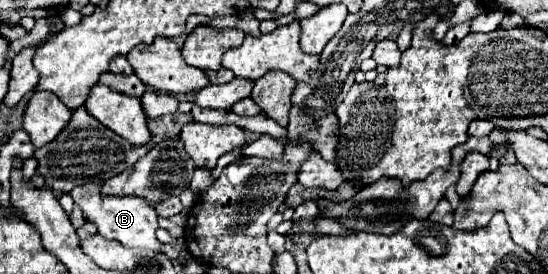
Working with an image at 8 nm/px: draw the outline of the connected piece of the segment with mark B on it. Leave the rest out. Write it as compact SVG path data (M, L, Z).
M82 185L76 187L70 195L74 201L82 207L84 217L92 223L98 225L98 233L106 239L114 239L122 245L134 247L134 249L146 249L146 251L160 251L160 241L156 239L156 229L158 229L158 215L154 207L146 205L144 199L140 197L102 197L100 195L102 185Z

